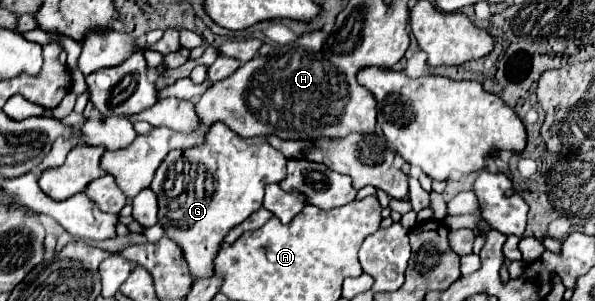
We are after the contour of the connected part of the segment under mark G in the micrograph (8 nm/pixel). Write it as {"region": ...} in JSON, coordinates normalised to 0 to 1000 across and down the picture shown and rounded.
{"region":[[[370,405],[353,425],[343,485],[289,498],[279,518],[252,625],[266,651],[266,738],[279,784],[303,811],[326,930],[360,904],[356,864],[380,771],[440,684],[447,611],[467,611],[474,591],[481,591],[481,525],[447,458],[397,452]]]}

